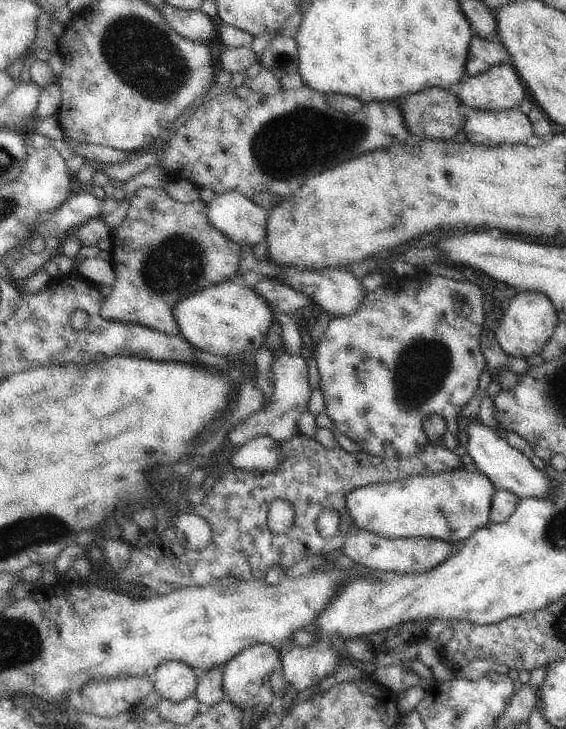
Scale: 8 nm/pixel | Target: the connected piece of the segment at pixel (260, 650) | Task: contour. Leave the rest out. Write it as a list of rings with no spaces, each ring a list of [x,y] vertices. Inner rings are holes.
[[[255,644],[243,650],[223,668],[223,689],[240,710],[260,702],[260,688],[272,674],[282,673],[281,655],[271,644]]]

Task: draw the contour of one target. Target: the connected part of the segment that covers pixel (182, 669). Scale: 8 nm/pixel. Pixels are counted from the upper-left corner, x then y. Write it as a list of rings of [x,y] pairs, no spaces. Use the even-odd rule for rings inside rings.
[[[165,662],[152,675],[153,690],[163,699],[179,703],[195,694],[199,679],[200,673],[187,664]]]

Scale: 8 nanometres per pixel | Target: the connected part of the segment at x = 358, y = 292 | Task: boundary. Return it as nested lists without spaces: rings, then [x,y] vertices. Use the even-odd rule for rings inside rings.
[[[259,248],[258,258],[252,258],[254,263],[263,263],[265,265],[265,271],[267,272],[267,266],[270,265],[274,268],[275,276],[274,281],[281,285],[286,285],[293,291],[302,293],[309,299],[313,299],[316,306],[323,309],[330,314],[339,314],[339,316],[346,316],[354,314],[358,307],[361,307],[365,296],[368,294],[363,292],[362,286],[358,279],[352,275],[346,268],[323,268],[321,271],[311,271],[300,267],[291,267],[290,265],[281,265],[273,263],[271,258]]]

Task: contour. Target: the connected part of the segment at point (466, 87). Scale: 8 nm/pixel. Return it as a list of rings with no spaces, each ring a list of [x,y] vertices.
[[[510,61],[491,66],[473,77],[465,77],[455,92],[465,108],[477,111],[518,109],[526,98],[524,82]]]

